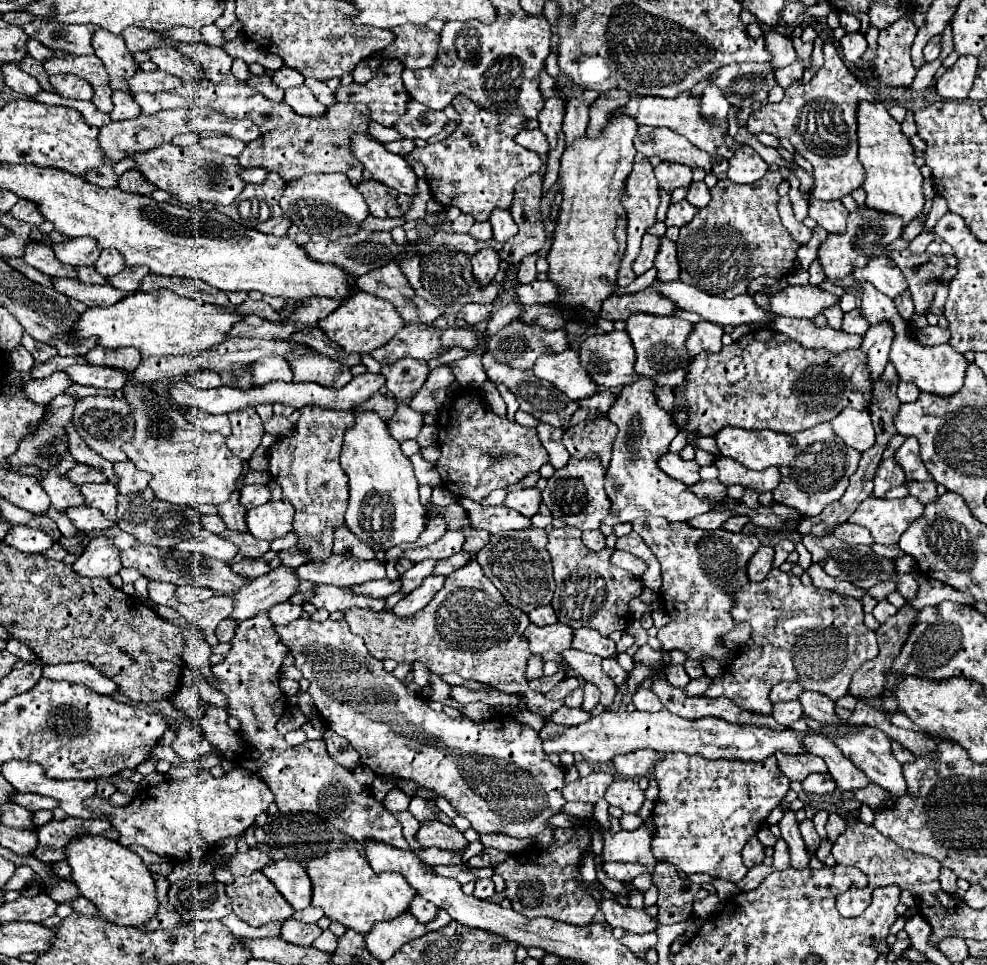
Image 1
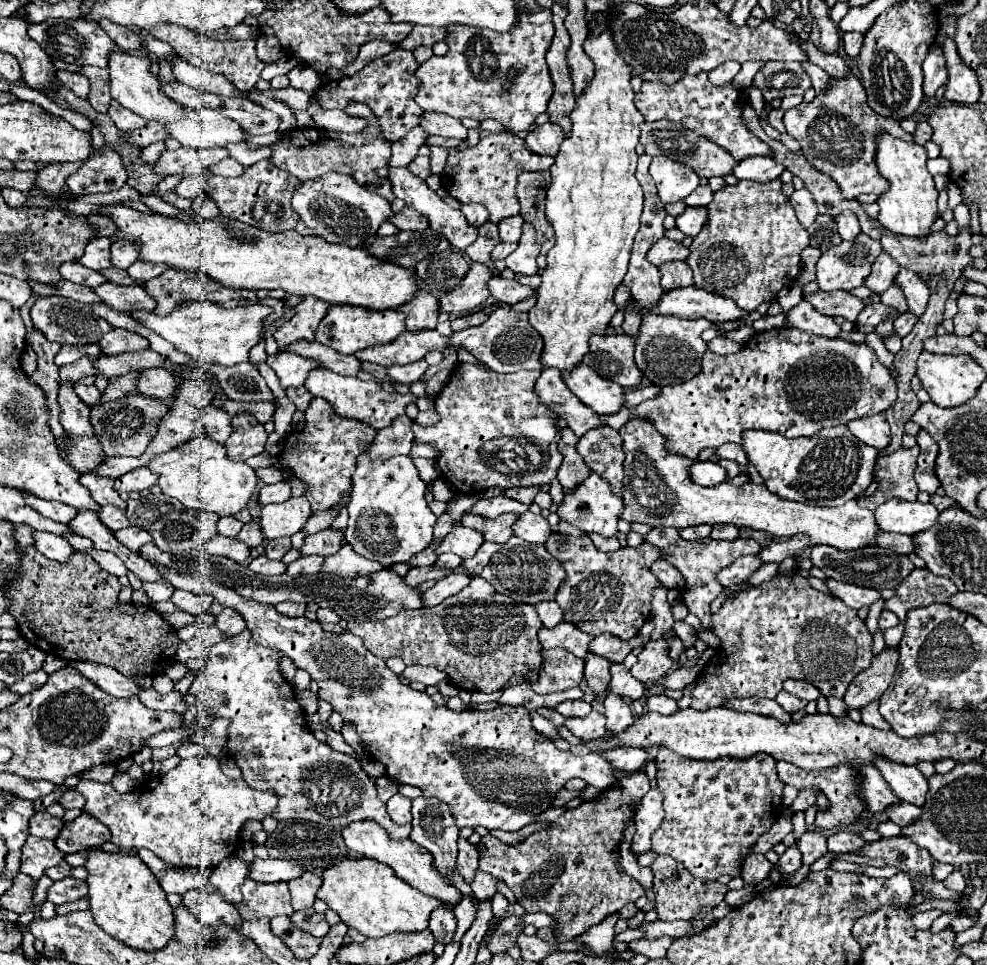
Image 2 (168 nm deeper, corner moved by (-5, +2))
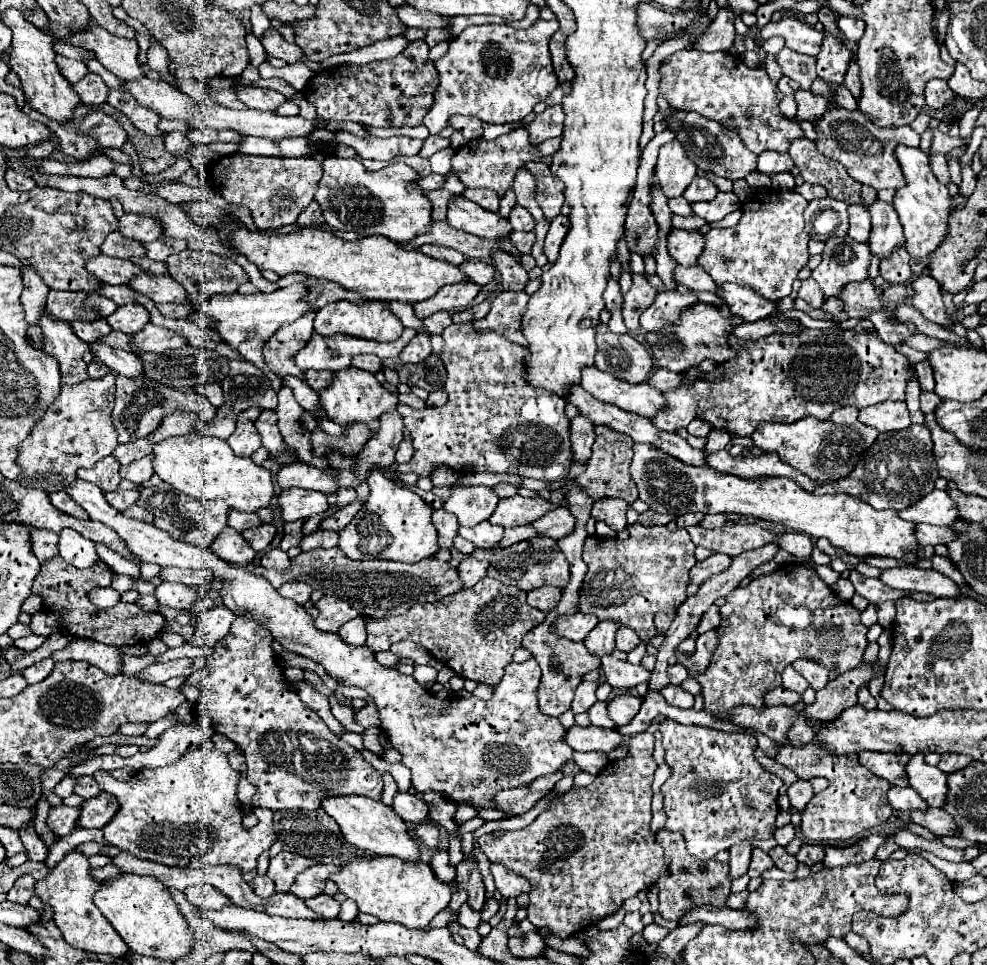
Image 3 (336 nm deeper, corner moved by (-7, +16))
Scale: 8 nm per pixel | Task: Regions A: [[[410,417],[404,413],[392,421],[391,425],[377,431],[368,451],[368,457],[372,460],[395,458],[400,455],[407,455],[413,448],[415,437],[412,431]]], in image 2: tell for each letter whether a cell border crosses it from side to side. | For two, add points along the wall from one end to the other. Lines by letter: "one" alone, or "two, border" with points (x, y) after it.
A: one

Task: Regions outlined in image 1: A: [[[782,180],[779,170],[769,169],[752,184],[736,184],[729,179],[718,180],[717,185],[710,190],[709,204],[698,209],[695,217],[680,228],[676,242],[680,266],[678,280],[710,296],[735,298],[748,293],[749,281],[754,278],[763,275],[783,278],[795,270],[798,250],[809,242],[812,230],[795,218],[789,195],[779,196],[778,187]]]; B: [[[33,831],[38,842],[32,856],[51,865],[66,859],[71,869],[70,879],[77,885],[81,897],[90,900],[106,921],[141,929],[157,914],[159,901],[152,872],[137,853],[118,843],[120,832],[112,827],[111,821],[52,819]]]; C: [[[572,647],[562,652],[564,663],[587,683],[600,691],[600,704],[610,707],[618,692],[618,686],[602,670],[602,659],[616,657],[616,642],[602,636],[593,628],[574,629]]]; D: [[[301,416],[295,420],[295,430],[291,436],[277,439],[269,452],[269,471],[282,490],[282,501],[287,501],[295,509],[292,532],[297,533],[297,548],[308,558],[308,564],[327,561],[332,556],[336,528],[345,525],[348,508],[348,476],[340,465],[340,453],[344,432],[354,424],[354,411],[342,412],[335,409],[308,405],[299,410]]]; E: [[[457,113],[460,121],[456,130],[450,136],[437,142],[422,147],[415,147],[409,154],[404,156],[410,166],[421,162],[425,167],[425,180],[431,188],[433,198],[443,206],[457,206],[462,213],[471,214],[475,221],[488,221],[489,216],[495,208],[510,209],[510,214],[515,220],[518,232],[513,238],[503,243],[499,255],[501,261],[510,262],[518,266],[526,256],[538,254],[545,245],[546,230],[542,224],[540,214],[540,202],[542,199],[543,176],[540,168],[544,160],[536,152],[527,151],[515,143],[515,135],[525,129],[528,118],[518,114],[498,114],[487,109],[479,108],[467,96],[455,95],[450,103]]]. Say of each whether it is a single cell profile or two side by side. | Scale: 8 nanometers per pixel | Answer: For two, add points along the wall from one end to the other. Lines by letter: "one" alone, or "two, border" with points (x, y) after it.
A: two, border (780, 197), (775, 206), (780, 221), (783, 227), (800, 245)
B: two, border (117, 841), (100, 834), (81, 834), (73, 838), (64, 848), (63, 853), (66, 858)
C: two, border (572, 647), (596, 654), (602, 658)
D: one
E: two, border (539, 172), (535, 171), (527, 175), (514, 187), (510, 208)

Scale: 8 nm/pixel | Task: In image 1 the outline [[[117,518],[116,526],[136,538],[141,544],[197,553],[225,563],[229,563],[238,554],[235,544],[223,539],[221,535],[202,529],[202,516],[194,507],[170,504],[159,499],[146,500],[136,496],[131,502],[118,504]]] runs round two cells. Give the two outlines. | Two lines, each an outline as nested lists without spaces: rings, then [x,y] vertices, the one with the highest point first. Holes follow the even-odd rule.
[[[136,496],[131,502],[118,504],[117,518],[116,526],[121,531],[130,534],[141,544],[159,548],[174,548],[179,542],[191,539],[202,530],[202,516],[194,507],[170,504],[159,499],[146,500],[141,496]]]
[[[202,529],[191,539],[185,539],[174,547],[186,553],[197,553],[202,556],[229,563],[238,554],[235,544],[223,539],[221,535]]]

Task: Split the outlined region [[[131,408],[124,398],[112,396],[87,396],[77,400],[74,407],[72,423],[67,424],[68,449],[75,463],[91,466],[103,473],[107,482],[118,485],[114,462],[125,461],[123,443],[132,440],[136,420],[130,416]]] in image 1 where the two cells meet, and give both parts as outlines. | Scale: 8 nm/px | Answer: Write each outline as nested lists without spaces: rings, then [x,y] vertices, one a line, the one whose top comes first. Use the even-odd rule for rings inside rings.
[[[87,396],[77,400],[74,407],[72,423],[75,431],[85,440],[89,448],[95,450],[104,460],[114,463],[125,461],[126,452],[123,452],[123,443],[132,440],[136,420],[130,416],[131,408],[124,398],[112,396]]]
[[[73,423],[67,424],[66,429],[69,453],[75,459],[75,463],[98,469],[103,473],[107,482],[118,485],[120,478],[116,476],[114,463],[104,460],[95,450],[89,448],[85,440],[75,431]]]

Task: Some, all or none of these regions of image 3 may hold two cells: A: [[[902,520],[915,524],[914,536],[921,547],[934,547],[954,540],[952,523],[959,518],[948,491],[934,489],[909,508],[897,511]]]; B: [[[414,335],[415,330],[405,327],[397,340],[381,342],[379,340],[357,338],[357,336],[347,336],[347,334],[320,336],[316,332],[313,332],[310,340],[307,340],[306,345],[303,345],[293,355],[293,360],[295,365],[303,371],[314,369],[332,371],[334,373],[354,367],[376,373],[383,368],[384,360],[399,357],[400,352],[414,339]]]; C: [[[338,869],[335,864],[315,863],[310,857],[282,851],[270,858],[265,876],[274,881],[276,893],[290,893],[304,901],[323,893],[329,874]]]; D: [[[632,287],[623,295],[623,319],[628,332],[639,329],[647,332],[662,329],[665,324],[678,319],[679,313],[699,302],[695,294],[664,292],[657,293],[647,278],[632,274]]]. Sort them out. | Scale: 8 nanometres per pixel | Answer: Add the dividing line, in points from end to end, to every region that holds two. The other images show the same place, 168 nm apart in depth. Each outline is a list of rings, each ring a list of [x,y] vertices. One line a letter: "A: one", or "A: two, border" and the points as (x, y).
A: two, border (915, 524), (923, 522), (948, 525), (950, 527)
B: two, border (382, 361), (373, 353), (359, 353), (350, 360), (351, 366)
C: two, border (315, 864), (309, 865), (295, 876), (288, 888), (289, 892)
D: two, border (657, 293), (639, 315), (638, 322), (641, 328)

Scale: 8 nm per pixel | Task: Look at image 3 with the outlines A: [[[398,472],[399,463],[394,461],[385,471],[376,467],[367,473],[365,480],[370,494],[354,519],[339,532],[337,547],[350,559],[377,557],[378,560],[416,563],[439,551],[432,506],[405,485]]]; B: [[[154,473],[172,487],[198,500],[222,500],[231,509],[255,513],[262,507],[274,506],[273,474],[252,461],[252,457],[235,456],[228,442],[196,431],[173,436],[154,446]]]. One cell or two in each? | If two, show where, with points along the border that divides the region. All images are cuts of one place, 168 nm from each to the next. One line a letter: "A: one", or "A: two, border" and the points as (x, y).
A: one
B: one

